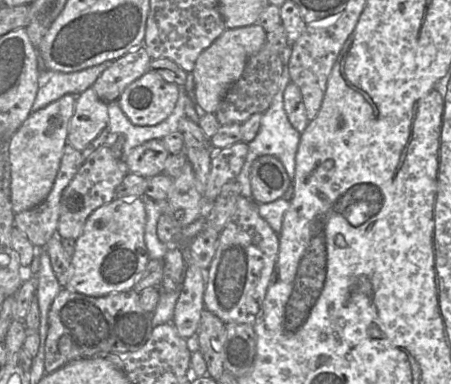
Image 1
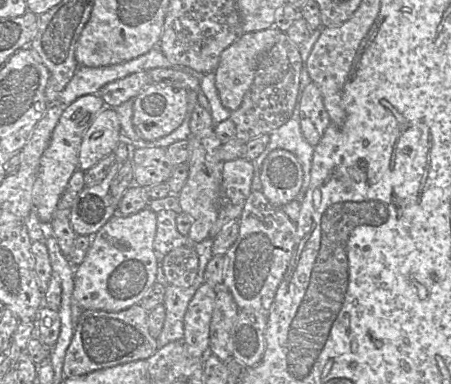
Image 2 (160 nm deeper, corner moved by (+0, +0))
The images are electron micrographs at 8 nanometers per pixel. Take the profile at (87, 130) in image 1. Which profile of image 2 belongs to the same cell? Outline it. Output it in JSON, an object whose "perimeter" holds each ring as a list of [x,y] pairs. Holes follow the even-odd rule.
{"perimeter":[[[103,108],[83,136],[79,162],[84,172],[114,153],[119,143],[121,125],[114,108]]]}

